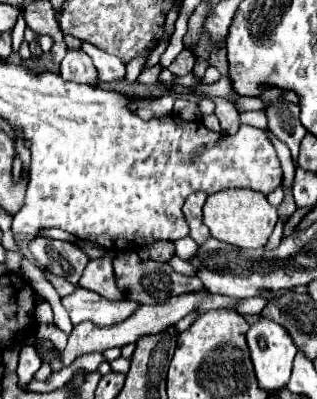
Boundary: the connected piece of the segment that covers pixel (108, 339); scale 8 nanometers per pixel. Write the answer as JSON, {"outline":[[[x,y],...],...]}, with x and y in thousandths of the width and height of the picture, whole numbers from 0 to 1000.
{"outline":[[[631,729],[631,739],[568,739],[555,749],[536,749],[530,759],[511,759],[511,764],[448,764],[404,799],[391,799],[391,810],[366,810],[366,820],[303,820],[297,810],[252,810],[227,825],[208,875],[202,880],[158,875],[151,885],[132,890],[132,910],[164,910],[170,900],[189,900],[202,915],[221,915],[240,895],[252,895],[265,885],[297,885],[297,880],[322,885],[347,870],[391,870],[404,860],[429,860],[454,840],[498,840],[498,835],[524,830],[530,820],[555,815],[580,789],[612,779],[612,769],[637,754],[637,744],[650,734],[656,729]]]}

